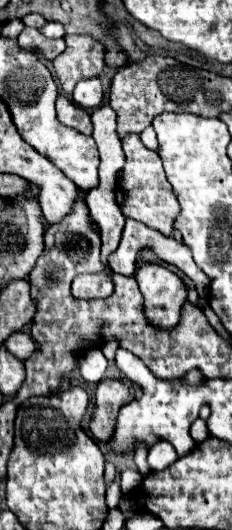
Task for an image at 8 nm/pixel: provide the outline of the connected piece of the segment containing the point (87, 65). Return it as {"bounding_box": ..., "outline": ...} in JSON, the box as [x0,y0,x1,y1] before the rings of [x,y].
{"bounding_box":[54,34,104,96],"outline":[[[90,34],[66,36],[66,50],[54,58],[54,70],[62,90],[70,96],[74,86],[84,80],[98,76],[104,68],[104,46]]]}

